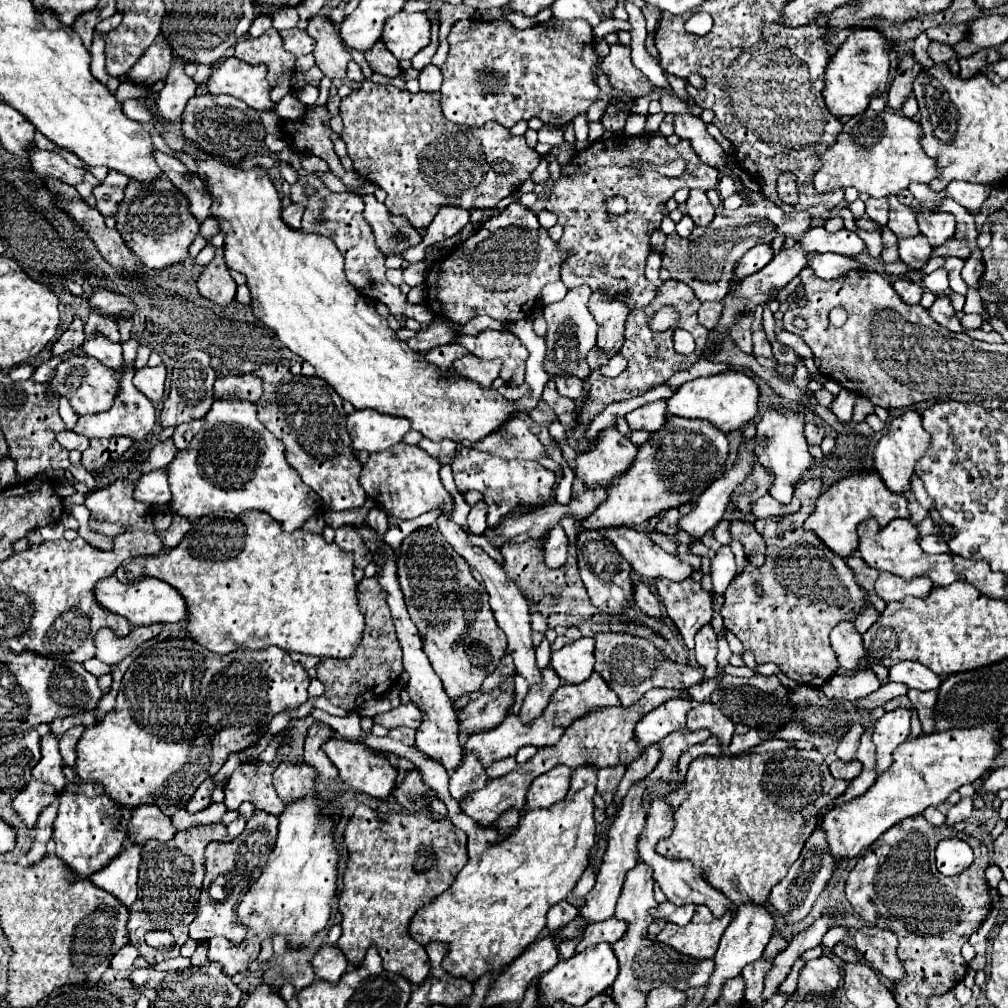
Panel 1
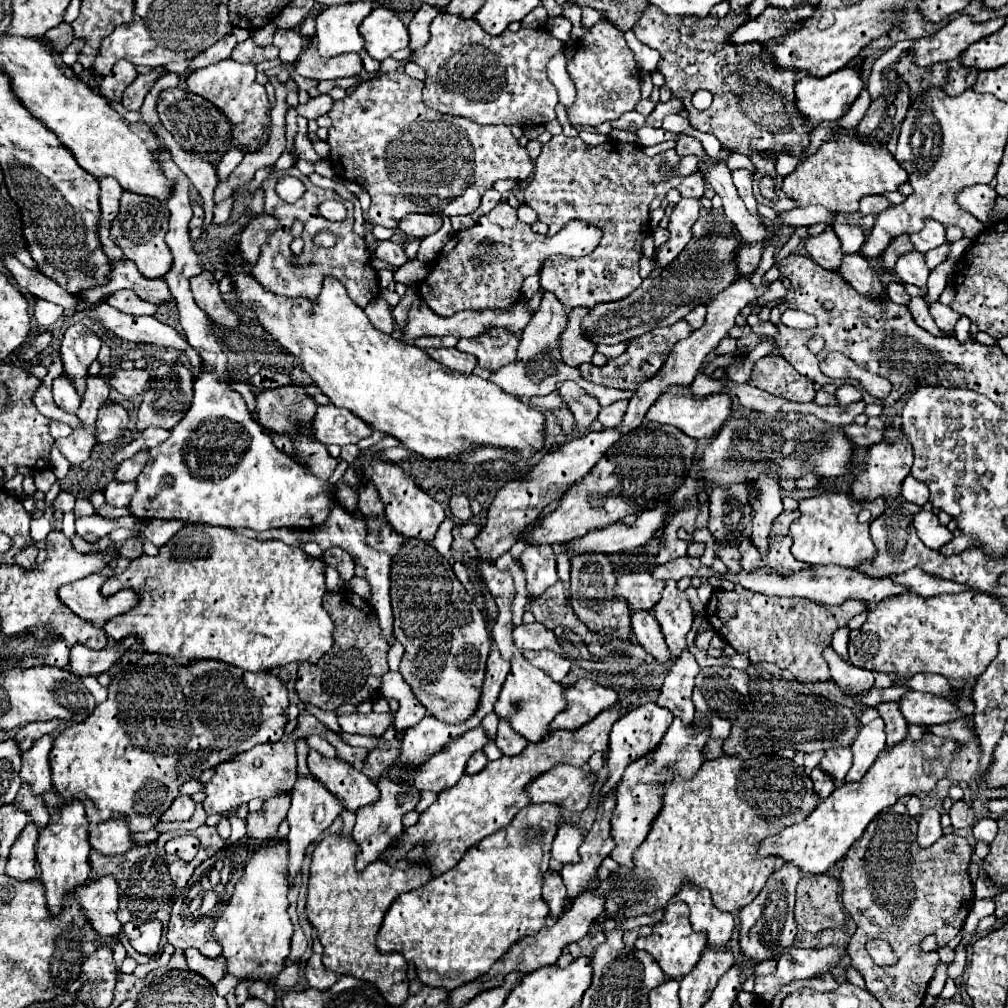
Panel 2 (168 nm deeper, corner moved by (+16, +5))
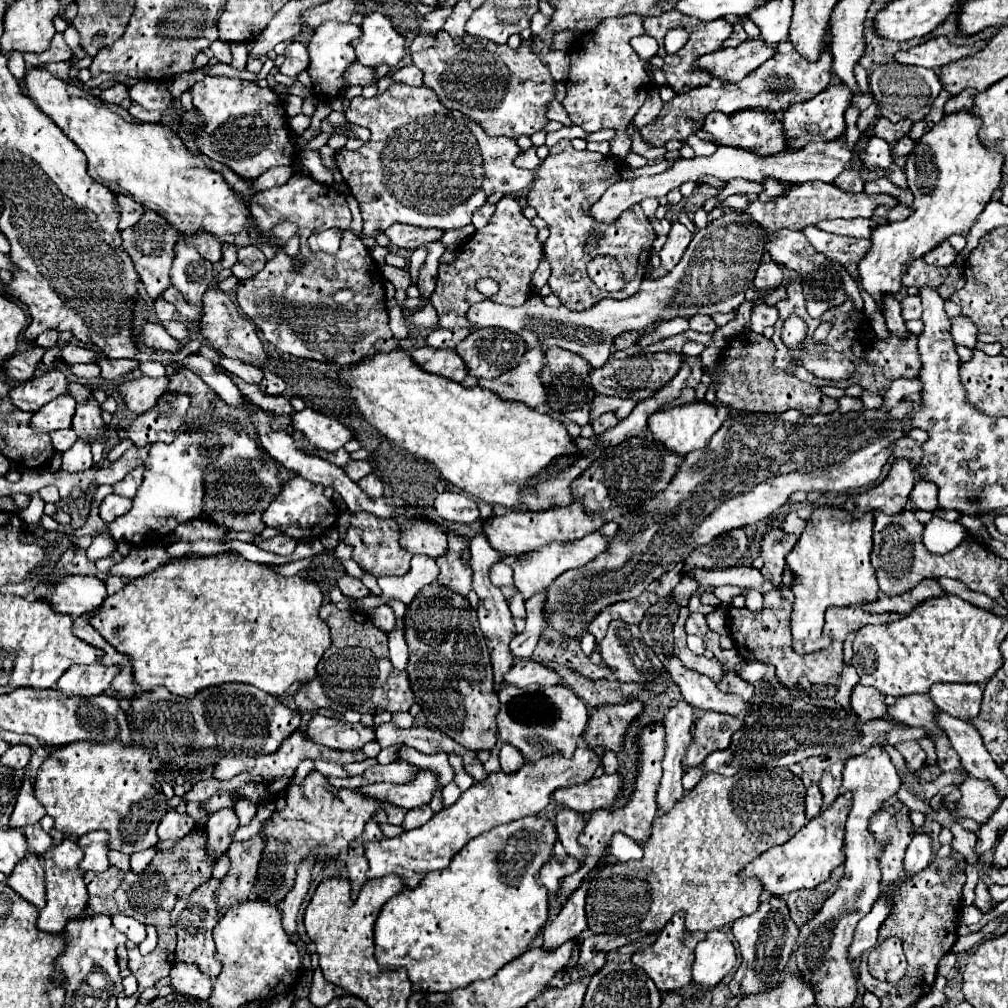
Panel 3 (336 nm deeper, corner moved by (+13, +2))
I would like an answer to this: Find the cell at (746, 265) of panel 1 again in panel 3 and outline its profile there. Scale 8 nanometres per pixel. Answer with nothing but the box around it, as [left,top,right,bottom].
[753,252,783,290]

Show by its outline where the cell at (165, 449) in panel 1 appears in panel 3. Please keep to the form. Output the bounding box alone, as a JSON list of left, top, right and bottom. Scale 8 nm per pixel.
[113,466,145,498]

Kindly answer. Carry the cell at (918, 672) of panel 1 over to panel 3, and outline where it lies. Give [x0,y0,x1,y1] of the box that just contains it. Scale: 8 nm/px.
[929,682,983,720]

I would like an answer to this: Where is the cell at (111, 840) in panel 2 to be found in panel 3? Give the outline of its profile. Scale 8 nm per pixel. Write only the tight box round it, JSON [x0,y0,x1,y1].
[79,832,111,872]

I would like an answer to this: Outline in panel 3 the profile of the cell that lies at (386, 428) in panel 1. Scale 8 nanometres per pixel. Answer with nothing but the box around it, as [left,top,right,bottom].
[293,408,355,452]

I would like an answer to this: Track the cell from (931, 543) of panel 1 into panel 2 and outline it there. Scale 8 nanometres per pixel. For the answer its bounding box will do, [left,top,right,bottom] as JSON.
[940,535,980,557]

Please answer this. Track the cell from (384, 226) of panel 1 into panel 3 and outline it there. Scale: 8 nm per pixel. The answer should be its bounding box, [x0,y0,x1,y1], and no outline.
[381,264,411,308]

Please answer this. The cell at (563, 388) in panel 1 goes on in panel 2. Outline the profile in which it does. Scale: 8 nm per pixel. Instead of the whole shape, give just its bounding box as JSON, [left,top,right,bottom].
[558,381,600,433]

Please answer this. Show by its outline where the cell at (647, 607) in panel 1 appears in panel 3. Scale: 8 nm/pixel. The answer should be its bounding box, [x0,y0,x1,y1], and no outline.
[665,656,751,716]

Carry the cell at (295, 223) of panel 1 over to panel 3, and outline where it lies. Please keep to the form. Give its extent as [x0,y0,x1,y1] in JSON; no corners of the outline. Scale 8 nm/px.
[231,244,267,280]

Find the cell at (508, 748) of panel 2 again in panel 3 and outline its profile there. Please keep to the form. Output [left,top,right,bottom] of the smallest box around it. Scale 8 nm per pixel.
[499,744,525,772]

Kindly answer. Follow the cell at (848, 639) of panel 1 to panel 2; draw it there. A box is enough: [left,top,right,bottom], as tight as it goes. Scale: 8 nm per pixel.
[824,647,874,697]

